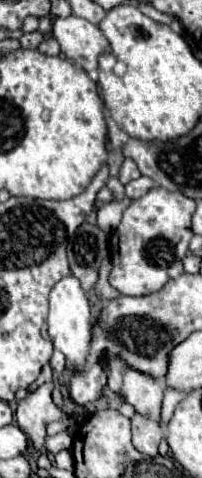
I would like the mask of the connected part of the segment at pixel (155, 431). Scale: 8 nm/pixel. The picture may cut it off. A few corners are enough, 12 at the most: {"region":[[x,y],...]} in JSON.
{"region":[[145,415],[131,419],[133,445],[157,455],[163,437],[157,421]]}

